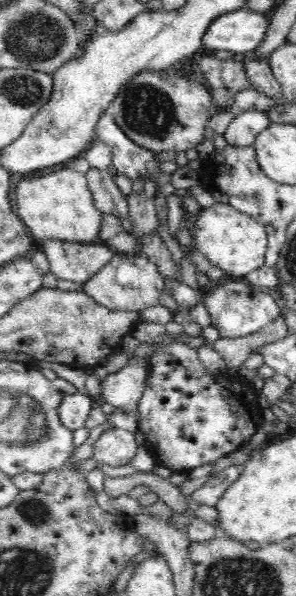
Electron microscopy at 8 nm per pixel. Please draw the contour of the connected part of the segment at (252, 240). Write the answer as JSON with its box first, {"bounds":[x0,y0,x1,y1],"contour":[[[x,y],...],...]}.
{"bounds":[190,203,268,279],"contour":[[[214,203],[212,207],[206,207],[196,217],[192,235],[190,235],[192,247],[206,257],[214,267],[222,269],[226,275],[234,279],[242,279],[250,271],[266,265],[266,251],[268,251],[268,231],[264,225],[256,223],[250,215],[244,215],[242,211],[236,211],[230,205]]]}

